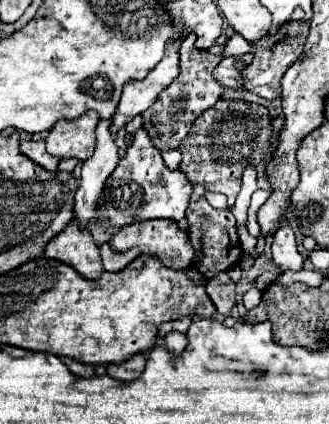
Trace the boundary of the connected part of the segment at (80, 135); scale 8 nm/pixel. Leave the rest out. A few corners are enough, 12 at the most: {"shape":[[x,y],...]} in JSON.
{"shape":[[93,111],[59,121],[45,139],[59,159],[87,161],[95,151]]}

